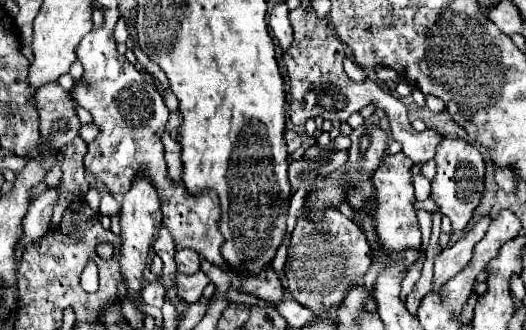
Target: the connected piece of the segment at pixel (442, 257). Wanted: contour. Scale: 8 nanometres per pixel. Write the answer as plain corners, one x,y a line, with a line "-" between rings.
491,214
481,216
469,232
465,232
457,242
443,248
443,252
435,258
435,276
433,276
433,292
439,292
439,288
455,276
461,268
465,268
473,256
475,244
485,236
487,228
491,224

